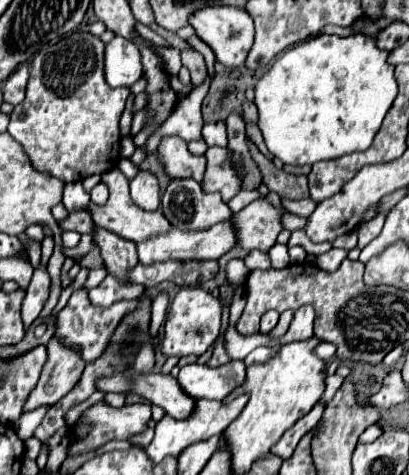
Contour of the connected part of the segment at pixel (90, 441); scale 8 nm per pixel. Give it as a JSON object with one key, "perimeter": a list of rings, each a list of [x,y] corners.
{"perimeter":[[[97,403],[77,421],[77,425],[81,421],[87,421],[93,427],[87,437],[71,441],[69,455],[97,449],[111,439],[129,439],[131,435],[141,433],[147,427],[149,419],[151,419],[151,405],[147,403],[135,403],[121,409]]]}

